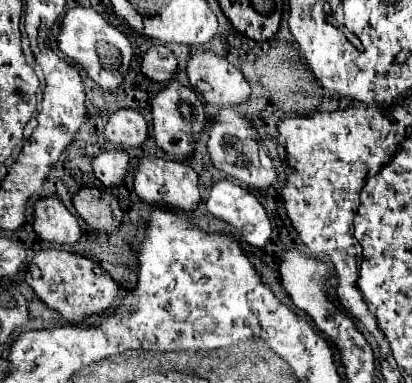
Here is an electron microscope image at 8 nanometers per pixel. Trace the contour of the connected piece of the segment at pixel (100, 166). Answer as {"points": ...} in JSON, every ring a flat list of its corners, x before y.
{"points":[[105,151,97,159,93,159,95,177,105,187,119,187,129,171,129,155,125,151]]}

